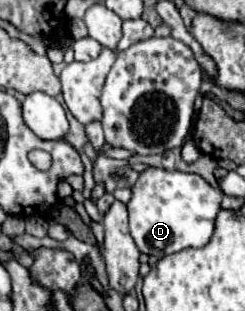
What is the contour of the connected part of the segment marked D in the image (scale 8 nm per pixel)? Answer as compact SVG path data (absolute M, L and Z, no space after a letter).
M147 168L139 174L131 190L133 198L127 204L129 232L141 252L163 258L185 248L201 248L213 236L215 216L223 194L209 186L201 176L179 170L167 172L161 168Z

